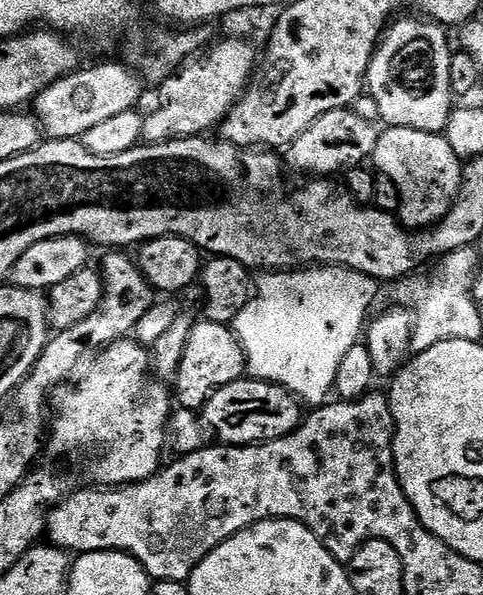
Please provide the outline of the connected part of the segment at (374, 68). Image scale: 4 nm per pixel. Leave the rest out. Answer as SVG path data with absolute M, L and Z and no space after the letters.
M401 18L388 27L383 41L378 45L369 65L367 94L379 108L379 119L386 127L402 126L419 128L423 132L439 134L444 131L449 114L455 108L455 97L451 86L452 53L446 27L432 21L417 18Z

